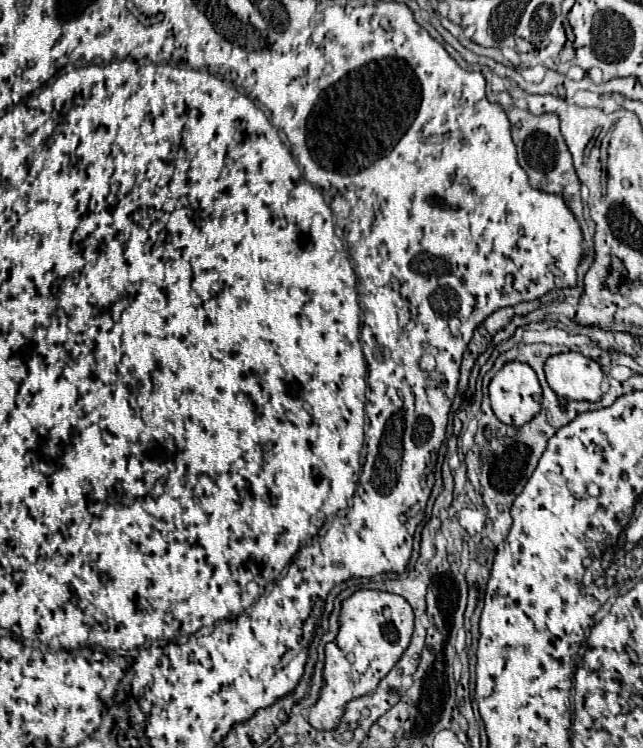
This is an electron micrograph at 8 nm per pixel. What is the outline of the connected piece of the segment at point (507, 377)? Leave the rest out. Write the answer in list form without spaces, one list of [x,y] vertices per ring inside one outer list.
[[[514,360],[514,362],[506,362],[496,372],[496,376],[490,380],[488,396],[490,396],[490,406],[500,422],[510,424],[510,426],[522,426],[538,414],[542,388],[540,388],[540,382],[536,378],[536,372],[528,364]]]

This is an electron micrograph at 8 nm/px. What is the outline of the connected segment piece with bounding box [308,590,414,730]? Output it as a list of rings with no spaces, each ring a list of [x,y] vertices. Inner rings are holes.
[[[356,590],[350,598],[342,600],[338,616],[338,634],[334,642],[324,648],[324,686],[320,688],[316,704],[310,708],[308,722],[316,730],[330,730],[338,726],[342,718],[342,708],[348,700],[372,692],[382,676],[394,668],[402,652],[410,644],[414,614],[410,604],[390,592],[380,590]]]

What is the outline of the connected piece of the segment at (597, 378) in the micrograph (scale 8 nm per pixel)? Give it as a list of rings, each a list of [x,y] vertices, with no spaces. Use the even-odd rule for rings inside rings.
[[[560,352],[544,362],[548,386],[568,400],[598,400],[602,396],[604,372],[600,364],[580,352]]]

